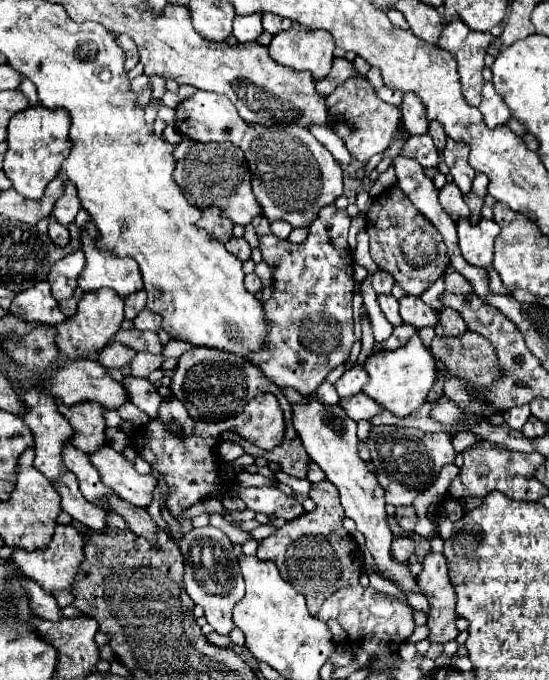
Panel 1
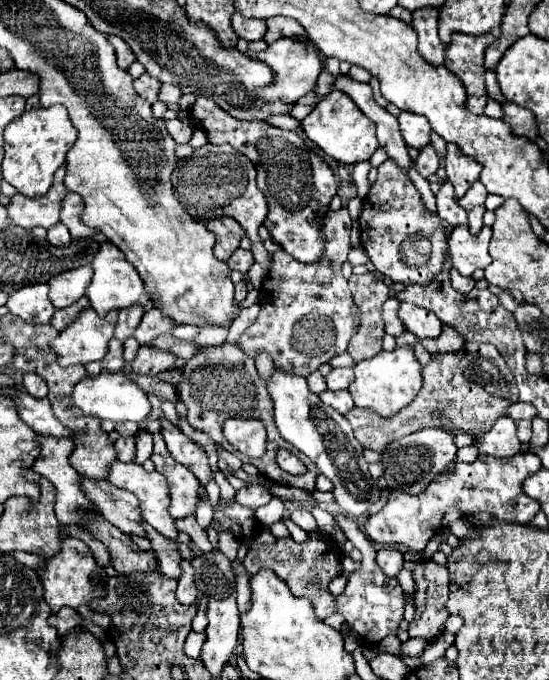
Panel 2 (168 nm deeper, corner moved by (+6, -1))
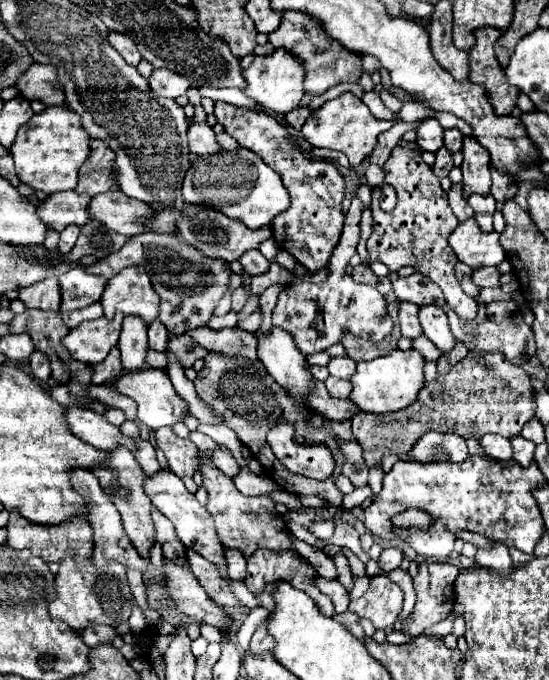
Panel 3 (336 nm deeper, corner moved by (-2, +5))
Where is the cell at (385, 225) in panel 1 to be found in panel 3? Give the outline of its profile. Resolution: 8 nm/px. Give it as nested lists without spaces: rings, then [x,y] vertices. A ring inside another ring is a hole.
[[[395,146],[389,160],[385,162],[385,184],[393,186],[397,192],[397,206],[393,212],[383,212],[379,208],[381,190],[373,190],[373,220],[375,230],[367,240],[369,262],[383,262],[391,272],[397,272],[403,266],[413,266],[421,274],[429,276],[445,294],[447,306],[461,320],[469,322],[477,316],[477,302],[467,296],[455,276],[457,256],[451,250],[447,238],[457,228],[457,218],[447,204],[447,194],[439,186],[439,178],[433,174],[431,166],[427,166],[421,158],[421,148],[405,148]]]

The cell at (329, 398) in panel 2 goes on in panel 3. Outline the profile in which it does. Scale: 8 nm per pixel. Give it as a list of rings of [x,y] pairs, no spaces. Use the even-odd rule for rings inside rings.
[[[329,376],[325,380],[325,388],[333,398],[349,398],[351,394],[351,382],[349,380],[339,380],[335,376]]]

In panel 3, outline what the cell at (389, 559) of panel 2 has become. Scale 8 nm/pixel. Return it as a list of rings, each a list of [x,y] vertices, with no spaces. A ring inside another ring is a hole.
[[[385,548],[385,550],[381,552],[377,564],[379,564],[379,568],[383,570],[383,574],[389,574],[391,570],[399,568],[401,560],[403,560],[403,552],[401,552],[401,550],[397,550],[397,548]]]

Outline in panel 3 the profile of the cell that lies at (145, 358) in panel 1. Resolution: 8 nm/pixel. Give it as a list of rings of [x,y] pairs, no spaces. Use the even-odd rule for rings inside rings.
[[[189,334],[169,340],[167,348],[169,348],[169,352],[173,352],[177,356],[177,360],[183,364],[183,368],[191,368],[197,360],[203,360],[209,354],[209,350],[205,350],[197,342],[193,342],[193,338]]]

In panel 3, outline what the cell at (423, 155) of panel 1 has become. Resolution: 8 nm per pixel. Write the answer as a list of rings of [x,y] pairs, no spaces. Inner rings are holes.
[[[443,146],[435,156],[437,156],[437,160],[435,160],[435,164],[433,164],[433,172],[435,172],[439,178],[449,176],[449,172],[451,172],[451,168],[453,168],[453,154]]]

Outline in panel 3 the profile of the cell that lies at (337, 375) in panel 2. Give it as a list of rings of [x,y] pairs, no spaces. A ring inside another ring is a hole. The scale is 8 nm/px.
[[[337,356],[337,358],[329,360],[327,370],[335,378],[349,378],[353,374],[353,370],[355,370],[355,362],[349,356]]]

